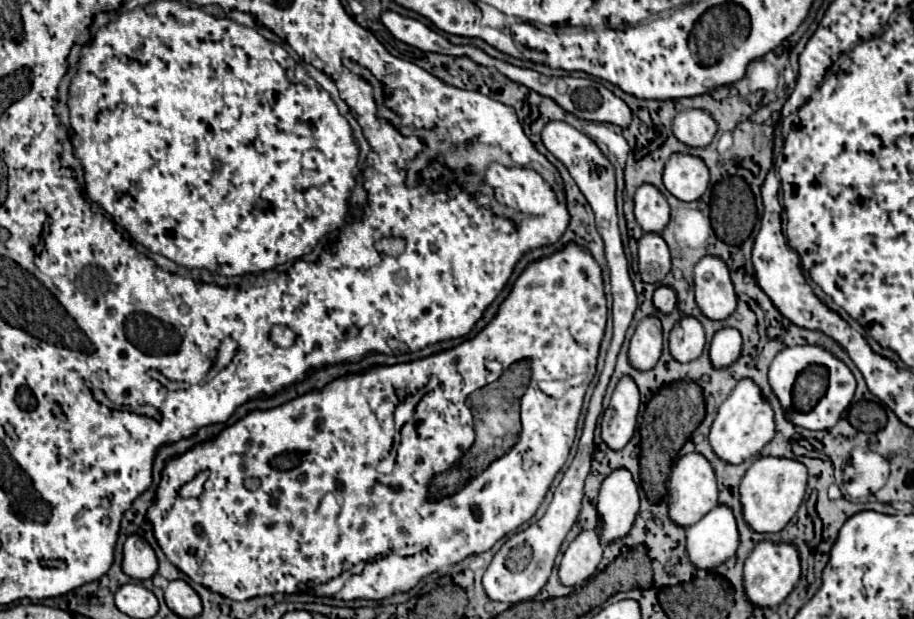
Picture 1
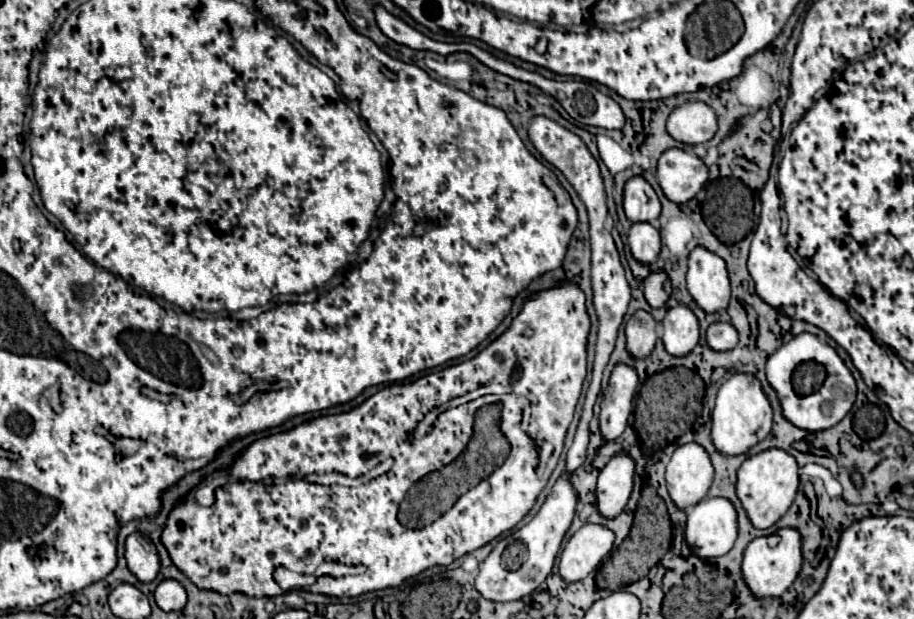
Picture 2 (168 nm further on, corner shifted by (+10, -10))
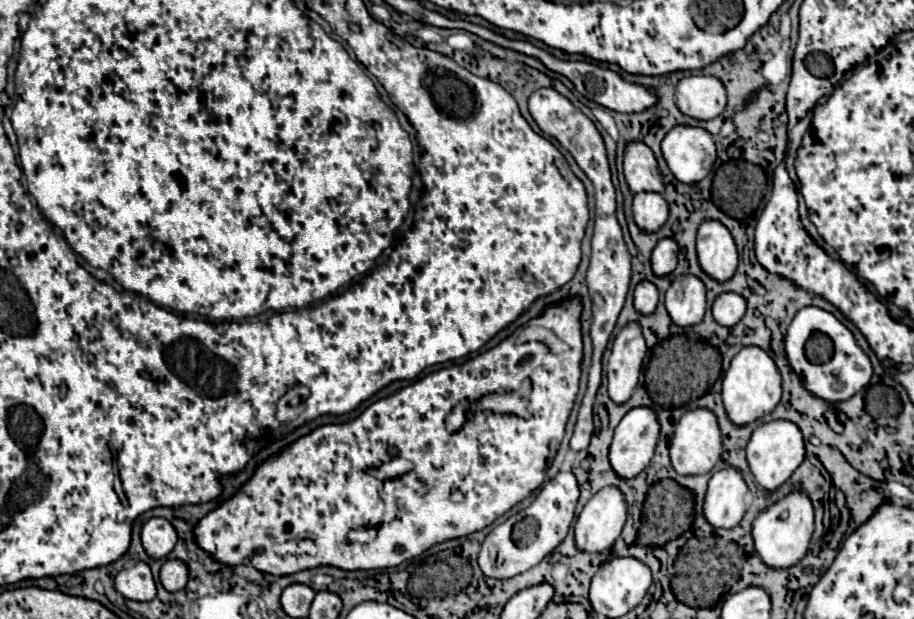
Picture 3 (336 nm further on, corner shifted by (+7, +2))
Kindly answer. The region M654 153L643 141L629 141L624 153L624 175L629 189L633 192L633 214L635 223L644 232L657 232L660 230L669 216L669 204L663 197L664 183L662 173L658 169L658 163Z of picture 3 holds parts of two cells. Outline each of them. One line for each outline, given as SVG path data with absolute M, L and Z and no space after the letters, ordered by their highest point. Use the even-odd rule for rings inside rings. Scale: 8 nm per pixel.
M629 141L626 144L623 174L633 193L648 191L663 194L663 177L654 155L643 141Z
M648 191L633 194L633 219L637 226L644 232L660 230L669 216L669 204L663 194Z

